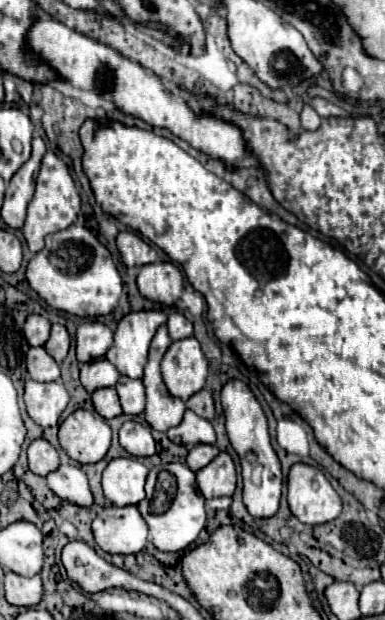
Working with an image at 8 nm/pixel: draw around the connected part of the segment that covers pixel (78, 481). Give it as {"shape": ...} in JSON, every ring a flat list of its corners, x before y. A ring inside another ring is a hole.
{"shape":[[61,464,57,470,47,474,49,488,61,498,77,506,91,506,93,494,87,484,87,476,81,468,71,464]]}

